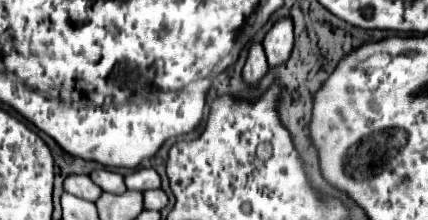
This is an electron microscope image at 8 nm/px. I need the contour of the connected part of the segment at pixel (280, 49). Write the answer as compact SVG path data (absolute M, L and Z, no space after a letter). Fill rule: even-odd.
M288 18L278 20L272 30L266 34L262 46L268 58L268 66L270 68L278 68L282 66L292 52L292 44L294 44L294 34L292 34L292 22Z

